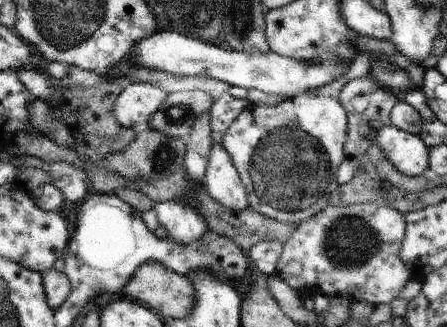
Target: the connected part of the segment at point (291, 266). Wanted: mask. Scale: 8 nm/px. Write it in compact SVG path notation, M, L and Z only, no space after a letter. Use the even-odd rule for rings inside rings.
M372 202L354 205L328 205L320 213L297 224L291 237L282 245L275 275L293 290L318 291L325 296L342 296L356 301L369 301L376 307L390 304L412 279L401 261L400 248L406 223L399 211Z

